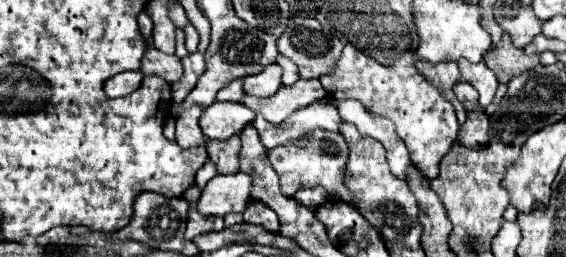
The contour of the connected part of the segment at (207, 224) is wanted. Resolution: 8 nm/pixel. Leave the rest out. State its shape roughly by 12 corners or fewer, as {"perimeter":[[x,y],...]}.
{"perimeter":[[188,212],[186,238],[224,228],[220,216]]}

